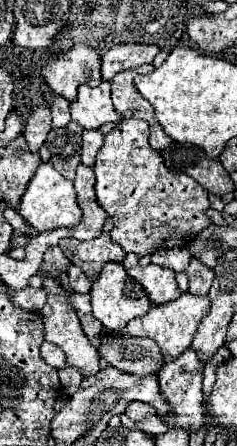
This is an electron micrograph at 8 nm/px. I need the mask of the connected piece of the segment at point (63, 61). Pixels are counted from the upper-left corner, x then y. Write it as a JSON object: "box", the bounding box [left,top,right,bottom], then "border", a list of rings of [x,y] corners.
{"box":[42,44,102,101],"border":[[[77,44],[60,51],[58,57],[50,59],[48,73],[42,73],[46,83],[54,89],[56,95],[62,95],[68,101],[76,99],[76,89],[84,83],[88,87],[98,87],[102,83],[100,73],[102,53],[88,44]]]}

